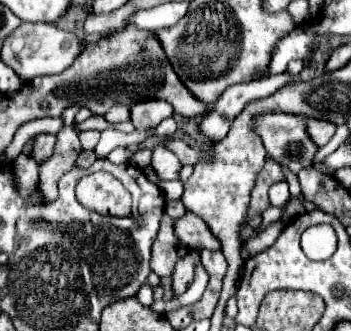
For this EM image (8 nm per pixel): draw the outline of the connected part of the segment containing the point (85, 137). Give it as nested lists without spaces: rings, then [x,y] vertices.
[[[86,130],[86,132],[80,132],[80,144],[82,144],[82,150],[94,150],[96,144],[100,140],[100,132],[98,130]]]

